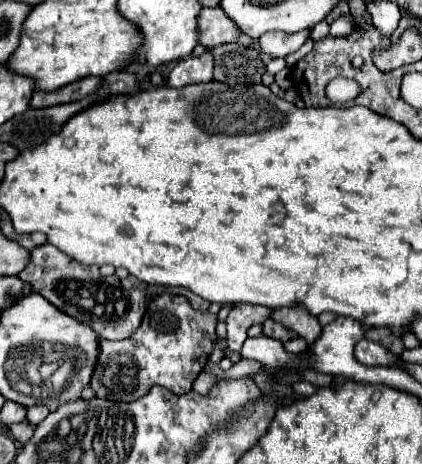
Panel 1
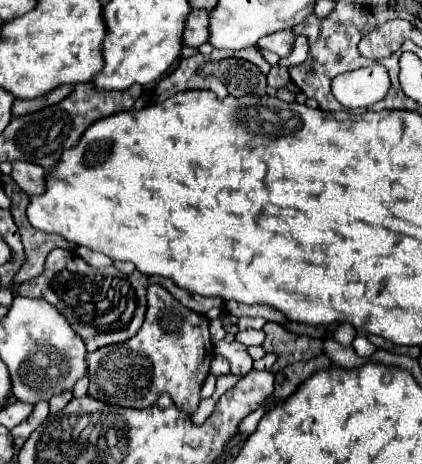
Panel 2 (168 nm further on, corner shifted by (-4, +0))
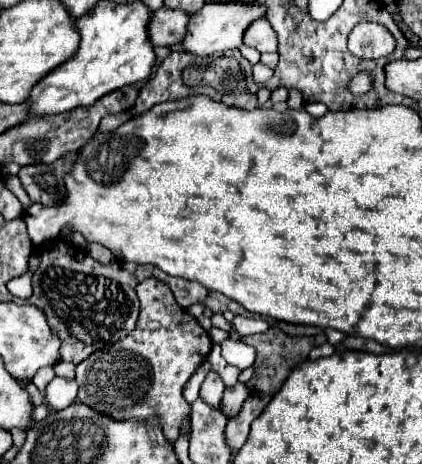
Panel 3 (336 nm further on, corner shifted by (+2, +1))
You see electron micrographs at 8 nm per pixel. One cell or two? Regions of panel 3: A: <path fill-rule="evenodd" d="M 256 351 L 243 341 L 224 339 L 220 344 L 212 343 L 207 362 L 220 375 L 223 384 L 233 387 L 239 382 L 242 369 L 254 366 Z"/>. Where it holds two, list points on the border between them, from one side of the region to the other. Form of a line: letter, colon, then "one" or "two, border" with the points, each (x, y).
A: two, border (220, 344), (221, 355), (231, 364), (241, 369)

